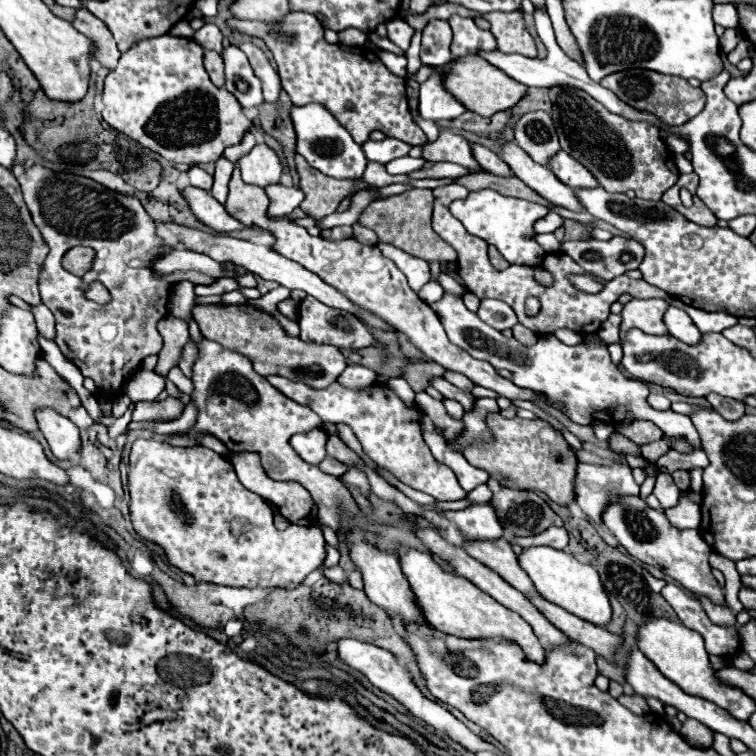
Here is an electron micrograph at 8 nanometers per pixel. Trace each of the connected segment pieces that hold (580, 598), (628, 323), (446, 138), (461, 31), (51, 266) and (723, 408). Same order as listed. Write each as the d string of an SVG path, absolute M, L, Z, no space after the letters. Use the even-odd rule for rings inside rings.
M530 547L524 549L522 555L518 555L520 565L524 567L524 571L530 575L534 587L538 589L538 593L554 603L560 605L562 609L570 611L572 615L578 615L584 621L590 621L594 625L602 625L606 627L612 619L612 605L608 599L608 593L600 581L598 571L592 565L584 565L578 559L574 559L572 555L552 549L552 547Z
M632 299L622 309L622 325L620 325L620 343L624 343L624 335L632 327L642 329L648 335L666 335L664 327L664 311L670 305L664 299Z
M442 131L440 137L434 143L428 143L424 147L422 157L426 161L450 161L450 163L458 163L458 165L468 167L470 171L476 171L476 173L482 171L482 167L476 163L476 157L472 155L470 143L464 137L454 135L450 131Z
M452 15L448 19L454 39L452 39L452 57L462 55L478 55L478 51L496 51L496 39L490 31L482 31L476 27L472 19L464 19L460 15Z
M42 165L28 167L26 173L20 177L20 185L22 185L24 201L32 213L32 219L50 247L50 253L40 273L40 295L42 295L42 303L56 317L56 339L54 341L64 353L64 357L70 359L82 371L84 377L90 377L96 381L102 395L114 397L122 381L130 379L138 371L144 357L154 355L162 349L162 335L158 333L156 323L166 315L166 291L170 289L170 285L184 281L184 279L190 279L196 285L210 285L214 283L214 279L194 273L194 271L188 271L188 273L176 271L170 277L156 277L152 273L152 259L164 253L166 247L164 247L164 241L156 235L154 221L144 211L140 201L134 197L114 193L86 177L54 173L50 169L44 169ZM74 245L86 245L96 251L94 265L84 277L76 277L68 273L60 263L62 255ZM92 281L100 281L108 287L108 291L112 293L112 301L108 305L98 305L84 297Z
M710 393L706 399L724 419L740 419L744 415L744 407L746 405L742 401L736 401L736 399L730 399L730 397L722 397L722 395L716 395L716 393Z

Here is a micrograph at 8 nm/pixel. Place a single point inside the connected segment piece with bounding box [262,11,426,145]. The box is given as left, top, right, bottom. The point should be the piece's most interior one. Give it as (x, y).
(313, 71)

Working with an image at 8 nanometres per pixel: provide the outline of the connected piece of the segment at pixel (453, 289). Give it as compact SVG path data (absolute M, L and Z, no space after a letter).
M441 273L438 277L438 282L446 292L452 293L453 295L462 297L466 292L466 289L447 273Z

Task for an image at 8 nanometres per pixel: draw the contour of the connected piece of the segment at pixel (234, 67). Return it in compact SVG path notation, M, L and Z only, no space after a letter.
M230 45L222 53L226 65L226 89L240 101L242 107L260 107L264 103L262 83L256 79L246 55Z

